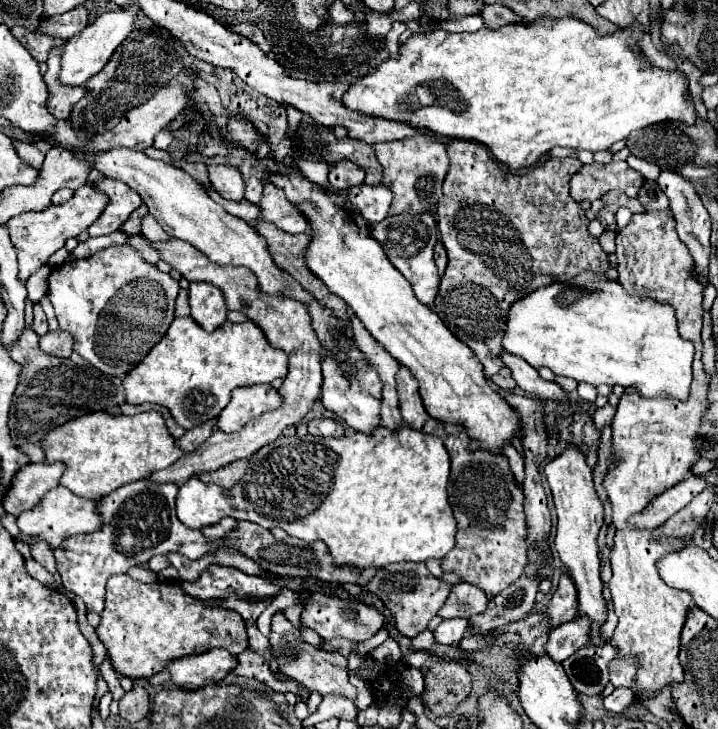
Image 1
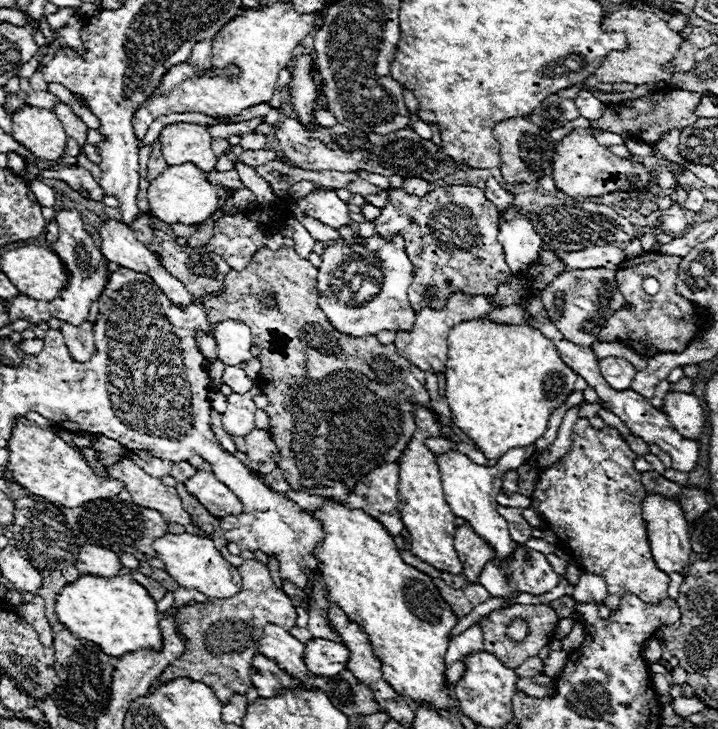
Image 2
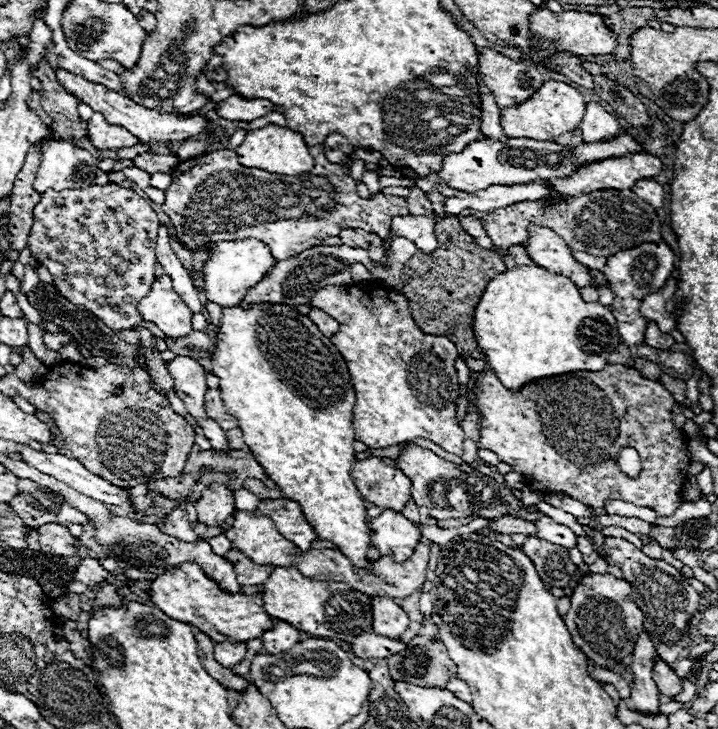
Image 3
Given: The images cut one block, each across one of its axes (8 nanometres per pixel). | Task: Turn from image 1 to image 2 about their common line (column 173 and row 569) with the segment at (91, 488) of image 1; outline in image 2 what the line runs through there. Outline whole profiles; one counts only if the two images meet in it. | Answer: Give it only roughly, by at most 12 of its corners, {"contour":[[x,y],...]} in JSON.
{"contour":[[414,406],[414,438],[402,452],[400,514],[410,552],[462,574],[456,516],[446,504],[430,410]]}

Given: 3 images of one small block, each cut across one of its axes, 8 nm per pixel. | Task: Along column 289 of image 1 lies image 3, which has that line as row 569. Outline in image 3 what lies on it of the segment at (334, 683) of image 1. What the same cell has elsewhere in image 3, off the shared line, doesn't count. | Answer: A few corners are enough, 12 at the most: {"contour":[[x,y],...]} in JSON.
{"contour":[[604,538],[670,666],[690,644],[698,592],[664,560]]}

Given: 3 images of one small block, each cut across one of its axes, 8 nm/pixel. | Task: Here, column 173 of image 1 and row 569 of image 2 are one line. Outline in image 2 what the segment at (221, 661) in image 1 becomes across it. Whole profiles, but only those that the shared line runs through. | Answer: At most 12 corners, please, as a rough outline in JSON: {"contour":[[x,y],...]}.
{"contour":[[648,494],[642,518],[656,566],[688,566],[692,548],[680,504]]}

